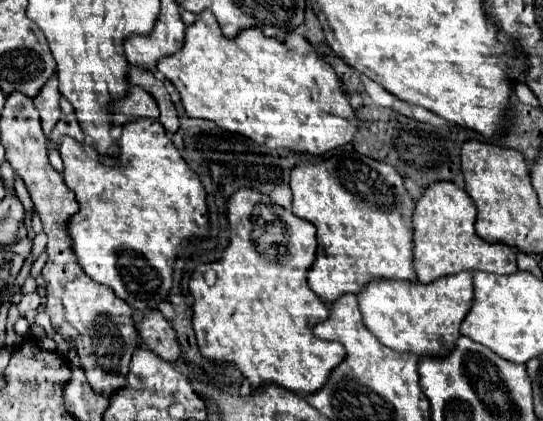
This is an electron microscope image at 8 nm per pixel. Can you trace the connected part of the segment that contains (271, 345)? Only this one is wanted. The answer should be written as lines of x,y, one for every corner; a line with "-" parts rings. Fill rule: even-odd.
238,188
238,192
234,192
226,202
226,208
232,236
222,252
222,260
198,264
188,282
190,294
194,296
192,326
202,356
214,362
234,362
254,388
274,382
298,392
320,390
330,370
342,362
346,350
342,344
318,340
312,334
312,326
328,316
326,304
308,288
306,282
306,270
312,266
316,252
314,226
278,204
272,206
272,200
262,192
254,192
254,188
-
210,272
216,276
212,284
206,280

